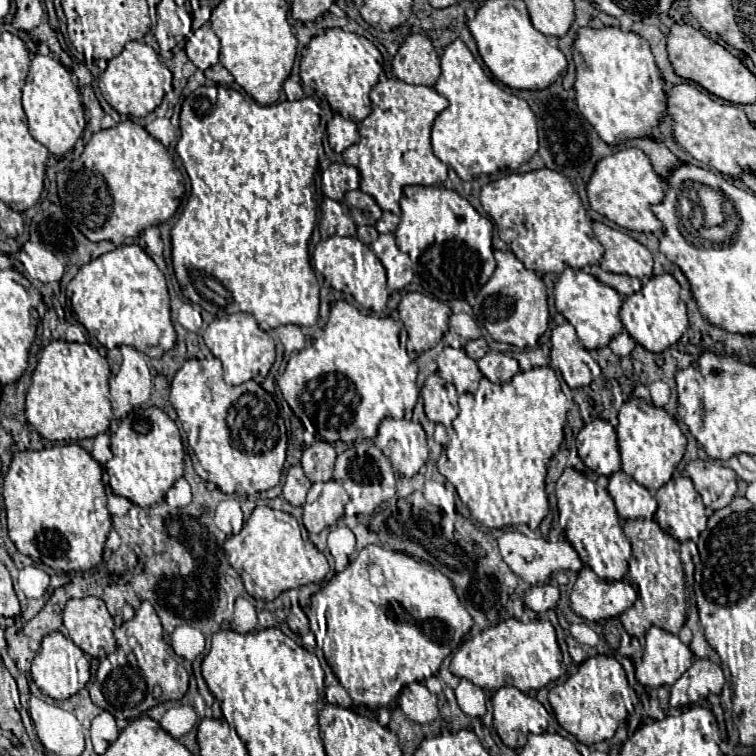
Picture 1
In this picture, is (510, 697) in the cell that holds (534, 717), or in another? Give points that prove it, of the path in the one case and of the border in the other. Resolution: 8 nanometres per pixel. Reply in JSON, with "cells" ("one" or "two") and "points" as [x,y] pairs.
{"cells":"one","points":[[513,691]]}

